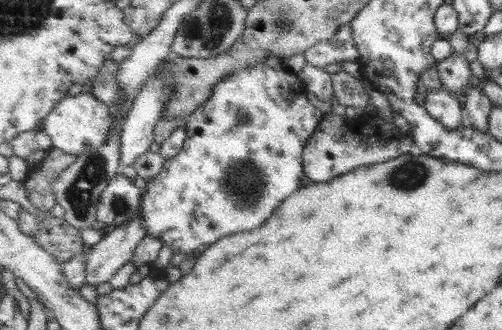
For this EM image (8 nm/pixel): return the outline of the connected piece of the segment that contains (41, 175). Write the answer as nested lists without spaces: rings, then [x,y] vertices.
[[[53,146],[49,158],[35,165],[24,181],[28,188],[31,202],[43,213],[50,213],[53,206],[59,204],[52,184],[62,175],[63,171],[77,161],[79,155],[69,154]]]

